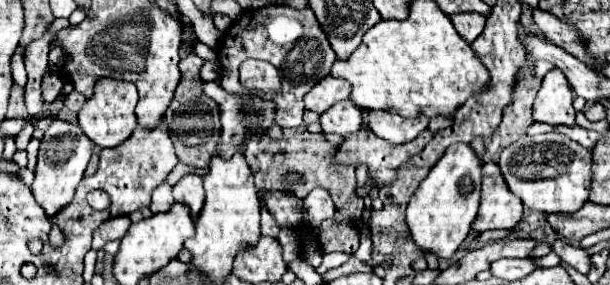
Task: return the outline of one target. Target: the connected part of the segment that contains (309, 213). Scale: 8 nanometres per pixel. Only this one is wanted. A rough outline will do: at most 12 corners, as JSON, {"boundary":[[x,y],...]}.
{"boundary":[[314,188],[304,198],[304,216],[310,226],[320,228],[336,216],[330,194]]}

